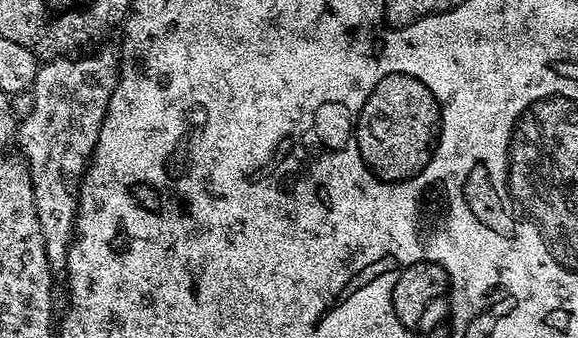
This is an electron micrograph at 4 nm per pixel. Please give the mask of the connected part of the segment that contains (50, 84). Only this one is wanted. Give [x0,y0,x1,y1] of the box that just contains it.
[16,54,120,272]

